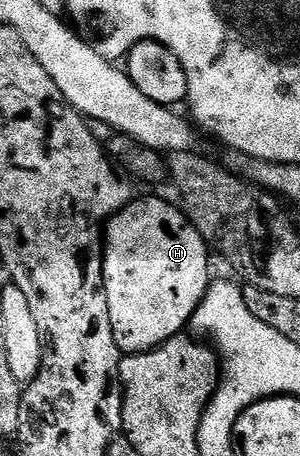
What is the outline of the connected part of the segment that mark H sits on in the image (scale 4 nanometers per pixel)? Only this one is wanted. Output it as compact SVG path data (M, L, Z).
M146 197L143 201L135 199L104 226L102 279L108 299L108 315L112 319L112 335L119 354L146 353L179 336L185 330L182 328L193 322L196 307L200 307L212 284L211 250L185 212L177 204L174 205L158 197Z

